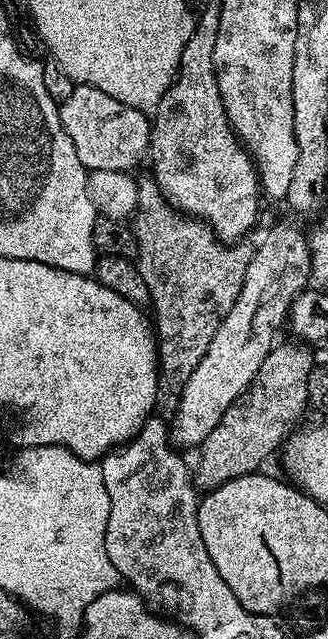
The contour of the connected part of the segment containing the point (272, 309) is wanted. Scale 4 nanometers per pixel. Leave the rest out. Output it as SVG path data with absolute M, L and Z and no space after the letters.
M276 224L265 234L264 241L255 245L234 306L230 306L226 318L222 318L222 326L218 326L218 334L210 338L202 362L194 366L178 394L176 421L170 424L177 445L203 444L210 430L222 422L222 414L247 390L254 374L258 374L258 366L266 362L266 354L270 354L278 340L276 331L280 324L282 328L297 296L309 287L311 274L308 238L305 229L298 225Z

